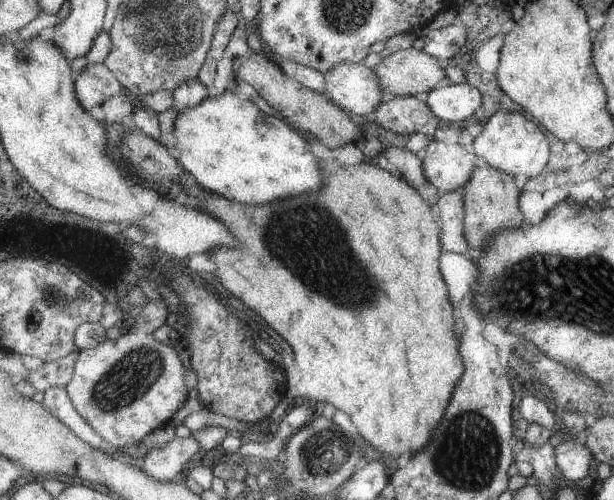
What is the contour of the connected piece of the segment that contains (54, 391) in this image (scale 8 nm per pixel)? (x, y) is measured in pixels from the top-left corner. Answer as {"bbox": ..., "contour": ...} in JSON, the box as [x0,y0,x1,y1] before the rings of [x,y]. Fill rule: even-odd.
{"bbox":[42,388,106,449],"contour":[[[52,388],[44,395],[42,403],[49,412],[57,415],[69,428],[72,428],[93,448],[104,449],[106,441],[74,407],[67,388]]]}

